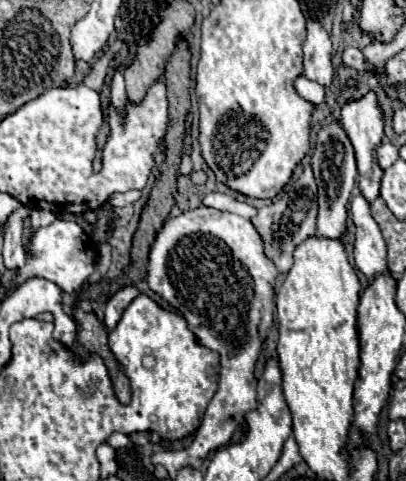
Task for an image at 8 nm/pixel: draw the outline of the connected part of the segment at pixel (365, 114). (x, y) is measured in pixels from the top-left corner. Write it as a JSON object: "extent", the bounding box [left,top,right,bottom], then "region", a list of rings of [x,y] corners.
{"extent":[342,92,384,202],"region":[[[366,92],[358,100],[348,100],[342,106],[342,126],[356,150],[356,164],[358,164],[358,186],[362,196],[368,202],[374,202],[378,198],[378,188],[380,188],[380,178],[382,178],[382,168],[376,162],[376,148],[380,146],[384,138],[384,112],[380,108],[376,92]]]}

